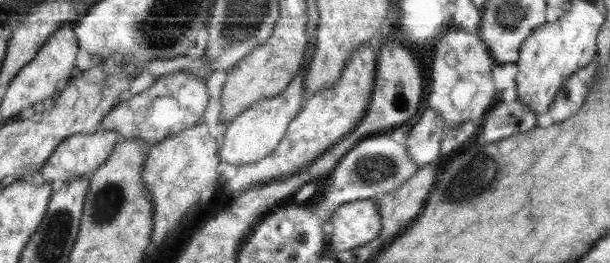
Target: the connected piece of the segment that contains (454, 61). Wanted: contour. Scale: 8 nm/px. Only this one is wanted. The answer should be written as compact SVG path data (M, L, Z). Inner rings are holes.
M450 24L448 31L436 39L434 56L428 108L432 108L448 128L456 128L468 120L480 123L494 106L496 92L493 80L496 62L484 41L478 34L470 34Z

